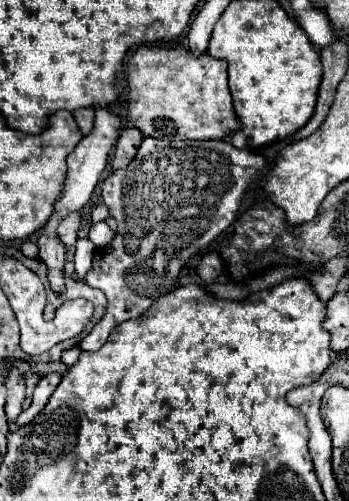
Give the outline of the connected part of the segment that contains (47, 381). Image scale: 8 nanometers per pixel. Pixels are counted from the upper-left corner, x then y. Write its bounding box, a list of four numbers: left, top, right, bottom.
[16,374,62,426]

